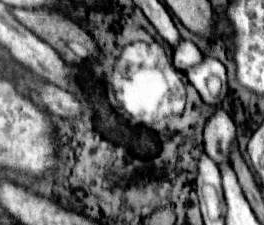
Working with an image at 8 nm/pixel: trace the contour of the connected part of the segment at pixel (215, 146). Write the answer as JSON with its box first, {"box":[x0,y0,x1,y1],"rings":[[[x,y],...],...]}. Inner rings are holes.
{"box":[204,110,236,166],"rings":[[[218,110],[206,124],[204,128],[204,148],[206,154],[220,166],[220,164],[230,164],[230,154],[232,154],[232,144],[236,140],[236,126],[232,118],[224,112]]]}

